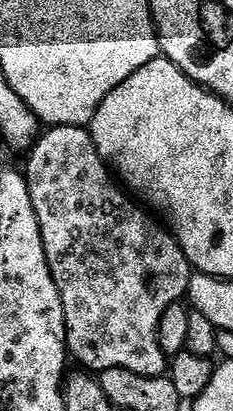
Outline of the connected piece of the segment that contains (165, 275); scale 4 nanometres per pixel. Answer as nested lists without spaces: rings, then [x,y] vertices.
[[[54,125],[46,128],[44,132],[38,136],[37,140],[34,141],[33,148],[28,150],[27,157],[29,157],[29,162],[23,165],[23,172],[29,184],[29,190],[31,191],[31,203],[35,207],[37,218],[39,219],[39,231],[43,235],[43,251],[47,255],[47,263],[51,267],[51,275],[55,279],[55,287],[59,287],[59,299],[63,299],[65,344],[67,346],[68,356],[72,358],[72,360],[74,357],[74,359],[81,364],[78,366],[80,366],[82,370],[92,371],[97,375],[105,369],[122,369],[123,371],[135,371],[135,375],[147,375],[148,377],[166,376],[167,358],[163,347],[159,347],[159,339],[157,338],[159,335],[159,319],[163,319],[163,311],[167,311],[167,307],[178,304],[178,302],[188,294],[191,266],[187,255],[183,255],[183,251],[179,247],[179,243],[174,239],[172,232],[170,232],[152,212],[142,208],[142,206],[118,184],[109,166],[106,165],[104,159],[98,155],[93,137],[89,133],[88,128],[80,125]]]

